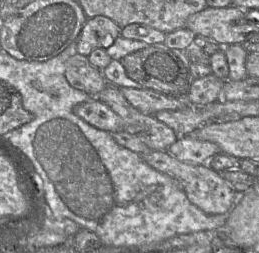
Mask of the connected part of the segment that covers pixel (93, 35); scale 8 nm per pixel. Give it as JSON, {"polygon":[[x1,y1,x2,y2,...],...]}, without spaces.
{"polygon":[[106,16,87,19,77,37,77,53,87,57,96,48,108,48,121,35,121,30]]}

